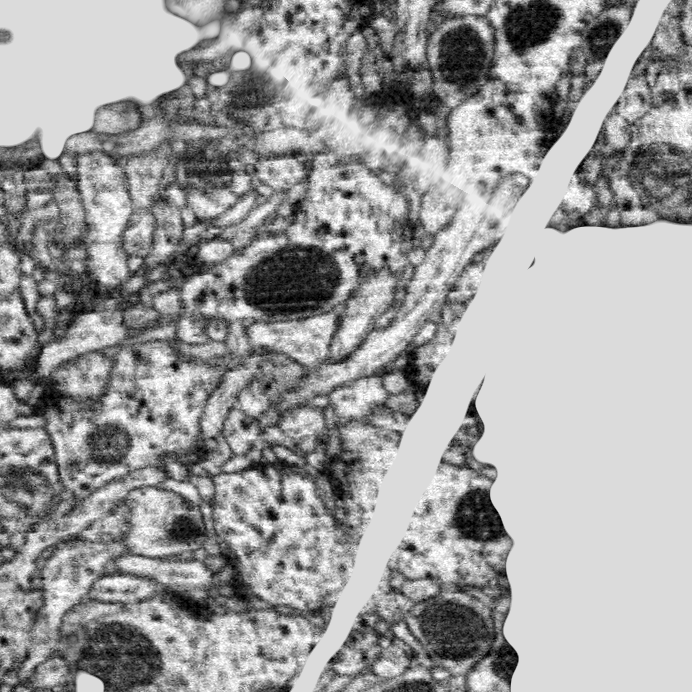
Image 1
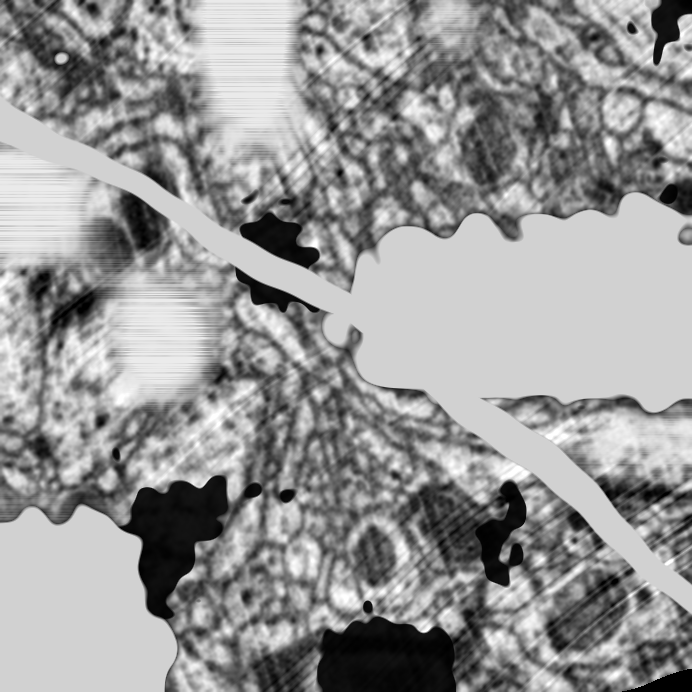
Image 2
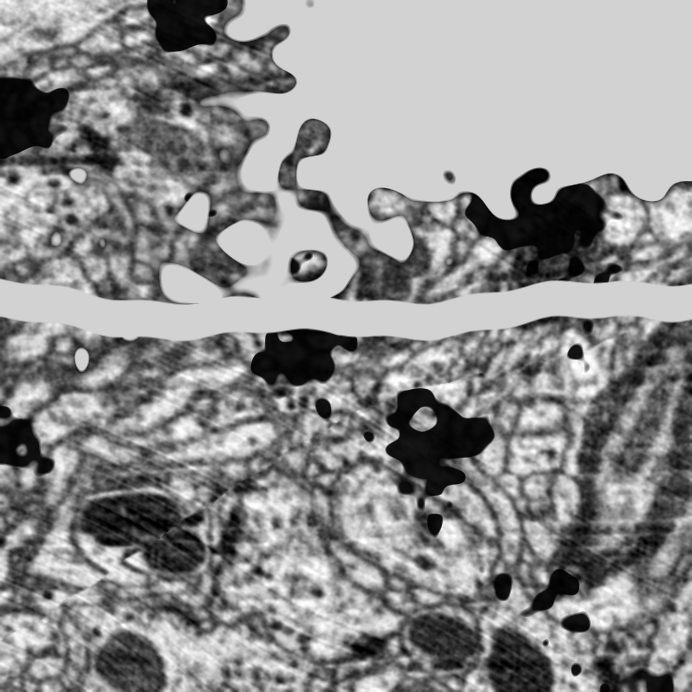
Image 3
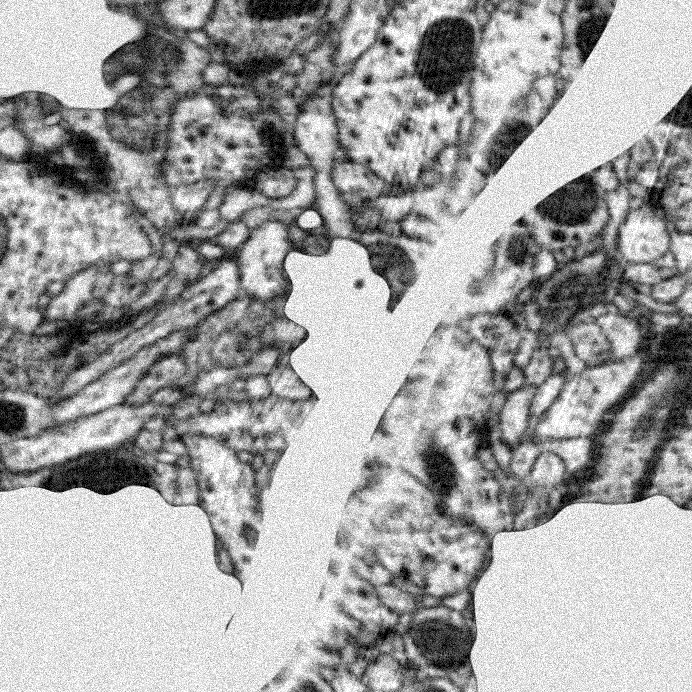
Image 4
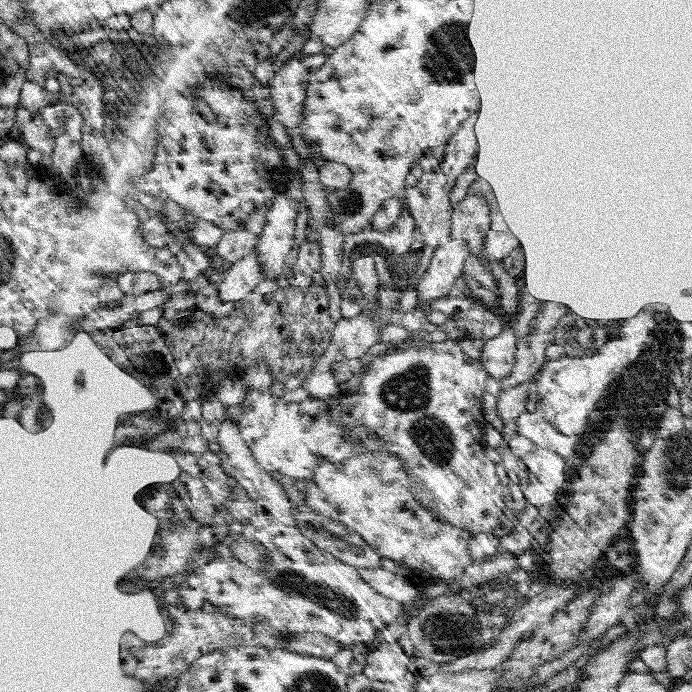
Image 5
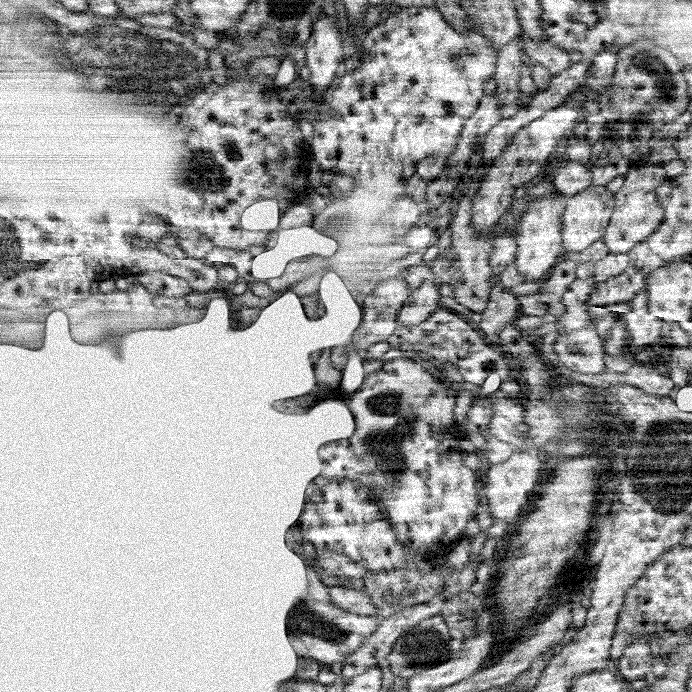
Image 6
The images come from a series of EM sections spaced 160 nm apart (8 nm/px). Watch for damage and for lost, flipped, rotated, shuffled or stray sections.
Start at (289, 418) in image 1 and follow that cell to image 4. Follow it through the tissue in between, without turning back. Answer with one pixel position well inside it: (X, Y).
(292, 381)

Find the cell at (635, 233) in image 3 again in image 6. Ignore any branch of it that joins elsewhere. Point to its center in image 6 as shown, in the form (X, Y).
(586, 217)

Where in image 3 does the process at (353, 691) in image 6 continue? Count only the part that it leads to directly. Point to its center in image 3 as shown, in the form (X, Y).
(383, 681)

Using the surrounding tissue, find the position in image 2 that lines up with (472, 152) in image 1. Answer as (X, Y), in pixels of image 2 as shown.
(578, 436)

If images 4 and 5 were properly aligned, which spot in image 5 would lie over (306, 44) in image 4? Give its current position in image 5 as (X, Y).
(278, 44)

